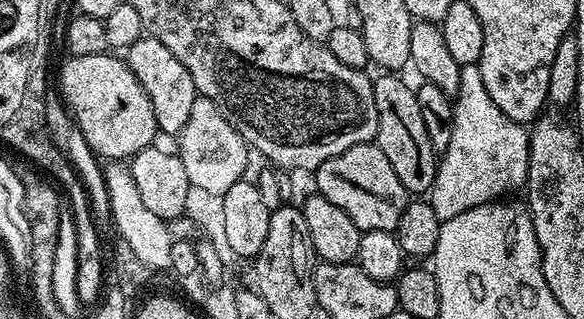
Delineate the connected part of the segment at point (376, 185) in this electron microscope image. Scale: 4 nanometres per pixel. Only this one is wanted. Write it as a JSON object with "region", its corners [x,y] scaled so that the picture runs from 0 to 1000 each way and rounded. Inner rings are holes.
{"region":[[[647,448],[604,455],[591,467],[591,480],[563,492],[563,505],[539,527],[538,539],[545,608],[570,630],[577,655],[598,668],[598,693],[604,693],[616,724],[675,724],[687,693],[687,668],[693,668],[700,633],[700,602],[687,567],[680,567],[680,542],[673,542],[673,517],[666,517]]]}

